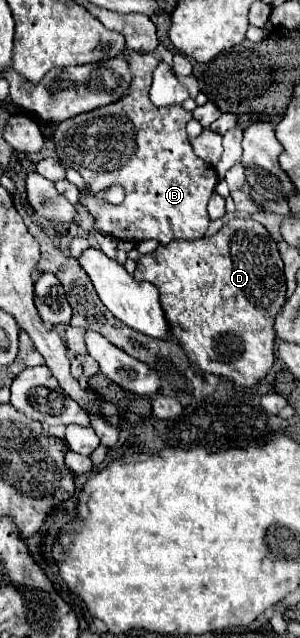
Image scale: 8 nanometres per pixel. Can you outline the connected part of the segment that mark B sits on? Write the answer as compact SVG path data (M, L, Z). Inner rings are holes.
M131 52L129 66L133 72L133 84L131 84L127 96L123 96L115 104L109 104L99 110L79 114L75 118L61 122L53 136L61 164L75 168L83 176L85 186L93 194L101 192L109 184L121 184L125 188L125 200L117 206L113 206L105 200L81 200L81 204L95 218L95 230L103 232L107 236L113 236L115 240L129 240L129 242L157 240L159 244L167 244L177 238L195 240L195 238L205 236L207 226L209 226L207 202L209 202L219 178L217 178L215 168L211 164L207 164L205 160L201 160L193 152L191 142L187 140L185 124L191 120L191 114L181 106L155 108L151 104L149 88L151 88L153 70L155 70L157 62L159 60L155 58L155 54Z

